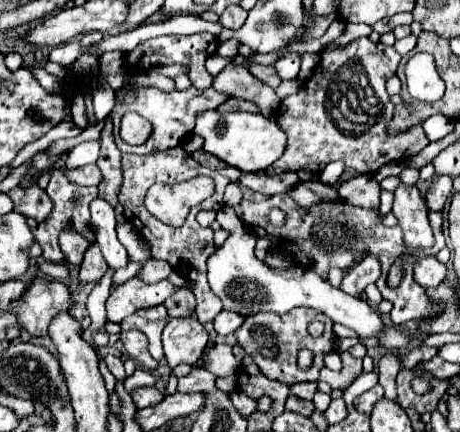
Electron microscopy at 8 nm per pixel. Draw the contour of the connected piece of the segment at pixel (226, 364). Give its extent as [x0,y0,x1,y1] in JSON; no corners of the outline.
[203,345,237,377]

